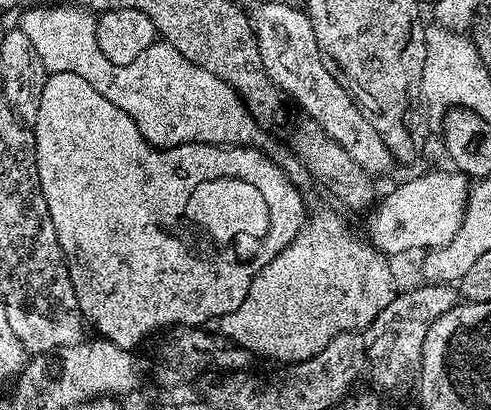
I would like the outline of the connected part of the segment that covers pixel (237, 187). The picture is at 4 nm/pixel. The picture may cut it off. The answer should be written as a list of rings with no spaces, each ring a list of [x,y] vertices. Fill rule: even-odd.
[[[58,72],[45,77],[34,133],[42,196],[46,196],[46,208],[50,212],[50,220],[54,220],[54,232],[58,232],[58,244],[68,265],[70,284],[74,284],[74,296],[78,296],[78,308],[87,325],[91,329],[93,326],[99,337],[118,344],[123,350],[135,351],[136,345],[143,338],[150,337],[155,330],[167,331],[169,328],[185,326],[204,328],[209,325],[207,322],[215,323],[234,312],[238,304],[246,300],[246,292],[250,292],[250,284],[259,276],[262,268],[266,268],[270,260],[274,260],[292,243],[306,221],[304,198],[299,188],[284,175],[282,167],[275,166],[262,151],[256,150],[260,148],[255,145],[215,146],[205,142],[163,148],[152,146],[142,136],[142,132],[138,132],[138,124],[134,124],[134,120],[130,120],[130,116],[126,116],[118,104],[110,104],[102,91],[74,72]]]

